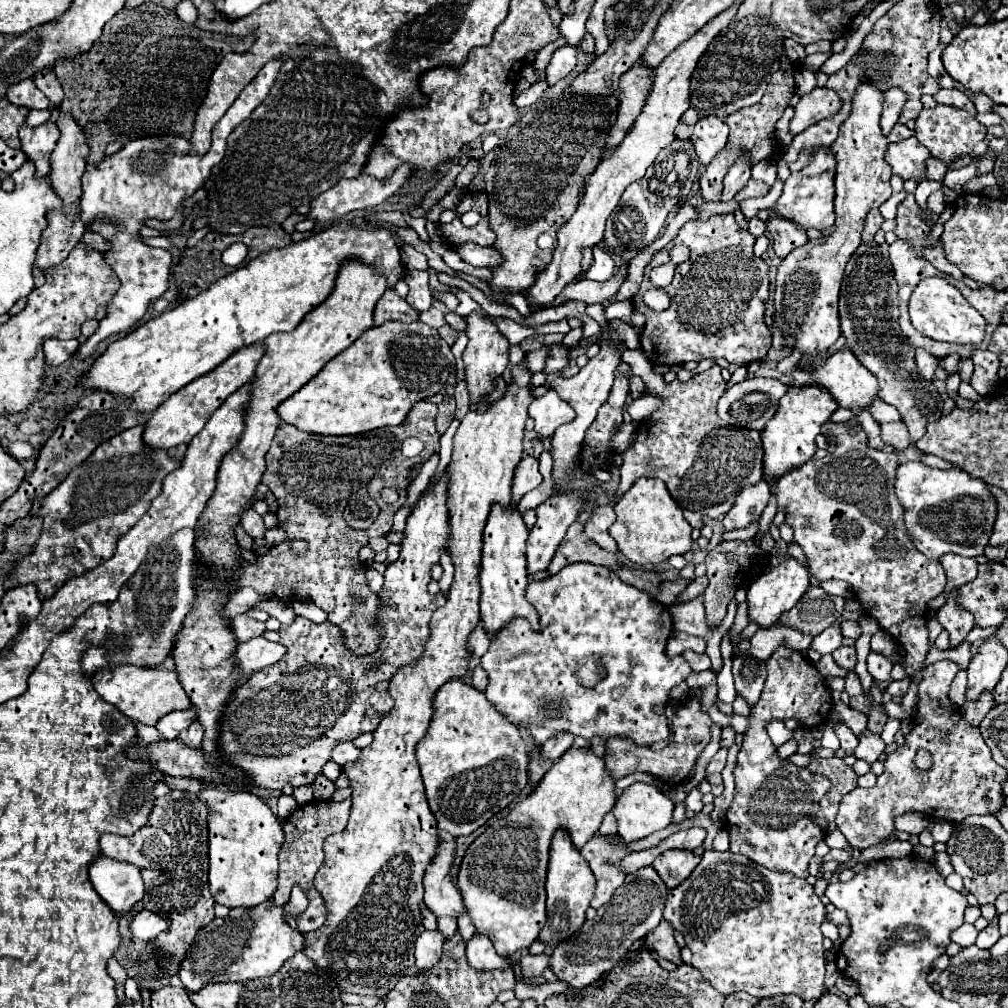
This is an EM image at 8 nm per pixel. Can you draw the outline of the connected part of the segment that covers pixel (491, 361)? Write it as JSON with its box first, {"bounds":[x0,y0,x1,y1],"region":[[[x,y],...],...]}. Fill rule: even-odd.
{"bounds":[464,311,508,409],"region":[[[478,311],[470,313],[466,317],[466,335],[468,335],[468,347],[464,351],[464,367],[466,367],[466,383],[468,383],[468,391],[470,391],[470,399],[472,399],[472,405],[470,409],[474,407],[486,407],[486,401],[484,401],[484,395],[488,391],[492,391],[492,385],[494,385],[494,379],[500,377],[504,373],[504,369],[508,367],[508,339],[500,333],[500,329],[496,327],[496,321],[494,317],[490,315],[482,315]]]}

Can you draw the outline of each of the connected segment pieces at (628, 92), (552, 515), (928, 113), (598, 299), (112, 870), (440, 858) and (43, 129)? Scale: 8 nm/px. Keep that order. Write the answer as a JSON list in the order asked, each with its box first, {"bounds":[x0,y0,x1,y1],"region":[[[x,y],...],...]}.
[{"bounds":[604,61,654,151],"region":[[[642,61],[632,65],[622,77],[620,77],[620,89],[616,93],[618,97],[618,115],[610,131],[606,133],[606,145],[604,151],[614,151],[626,133],[630,131],[634,119],[640,115],[648,93],[652,89],[652,75],[654,69],[646,67]]]},{"bounds":[528,493,582,575],"region":[[[562,493],[552,495],[542,505],[536,507],[536,525],[528,533],[528,575],[538,573],[540,569],[548,569],[552,555],[560,541],[566,535],[566,529],[576,521],[582,509],[582,495],[580,493]]]},{"bounds":[916,105,986,165],"region":[[[936,105],[932,109],[922,109],[920,115],[916,117],[916,137],[922,141],[932,157],[946,161],[946,165],[952,163],[952,157],[956,155],[968,155],[976,143],[984,141],[986,137],[986,127],[980,125],[970,113],[950,107],[950,105]]]},{"bounds":[554,253,636,305],"region":[[[626,253],[624,255],[624,265],[606,283],[594,283],[594,281],[588,281],[588,279],[580,279],[580,281],[570,283],[570,287],[566,287],[566,291],[562,291],[562,295],[558,295],[554,305],[562,303],[566,299],[578,299],[578,301],[584,301],[584,303],[604,303],[604,301],[612,299],[616,295],[618,287],[624,283],[624,279],[628,275],[626,265],[634,255],[636,253]]]},{"bounds":[90,855,144,913],"region":[[[98,855],[90,865],[90,881],[96,893],[116,913],[126,913],[144,895],[140,869],[128,861]]]},{"bounds":[424,837,466,917],"region":[[[444,837],[440,849],[424,875],[424,903],[436,917],[460,917],[466,913],[462,895],[450,881],[450,865],[454,859],[454,839]]]},{"bounds":[20,121,60,177],"region":[[[46,121],[38,127],[30,127],[28,123],[20,127],[22,151],[26,151],[30,161],[34,161],[38,177],[46,177],[50,173],[50,155],[56,147],[58,137],[60,137],[58,125],[52,121]]]}]

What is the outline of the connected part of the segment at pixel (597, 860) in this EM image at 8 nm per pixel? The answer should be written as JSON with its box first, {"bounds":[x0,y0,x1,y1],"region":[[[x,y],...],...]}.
{"bounds":[580,833,630,909],"region":[[[598,833],[580,849],[580,853],[590,863],[590,869],[598,881],[596,895],[592,899],[592,907],[598,909],[606,905],[614,891],[624,883],[626,873],[618,867],[618,863],[630,855],[630,849],[624,839],[616,837],[612,841],[610,837]]]}

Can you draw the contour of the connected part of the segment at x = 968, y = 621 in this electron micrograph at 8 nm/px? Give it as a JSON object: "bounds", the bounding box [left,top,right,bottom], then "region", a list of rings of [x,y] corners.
{"bounds":[936,589,974,647],"region":[[[952,589],[946,597],[946,603],[936,611],[940,625],[950,633],[950,647],[958,647],[974,627],[972,613],[958,605],[958,595],[958,589]]]}

